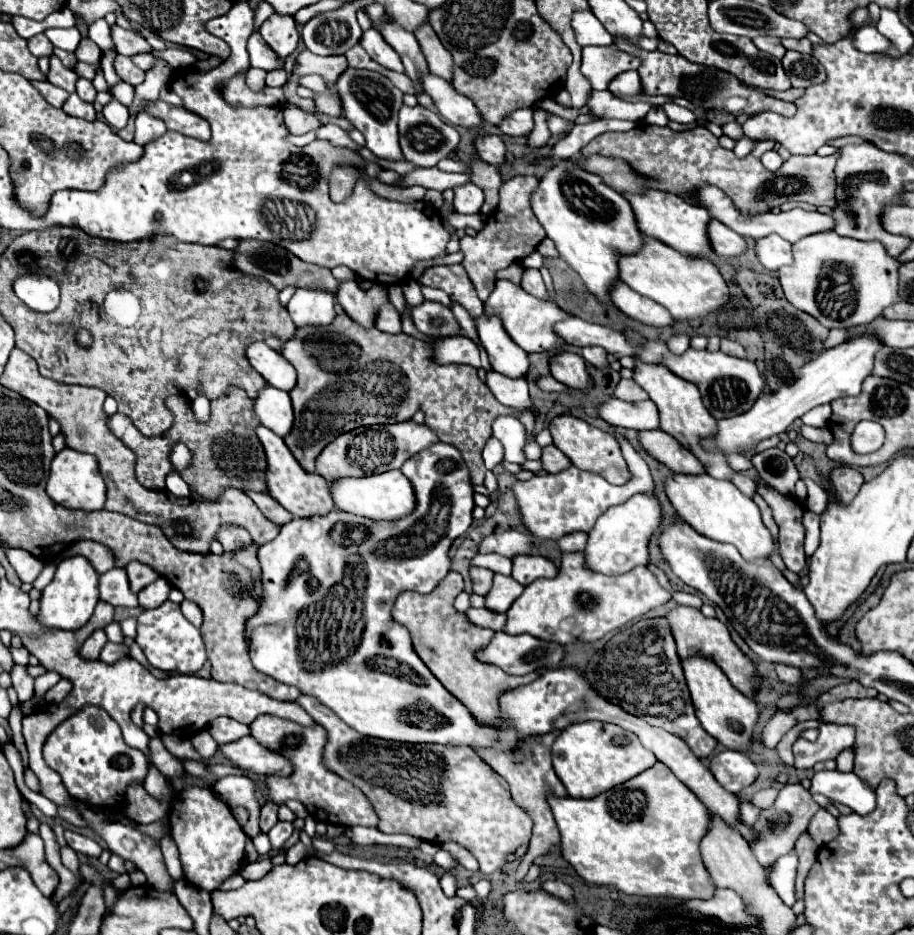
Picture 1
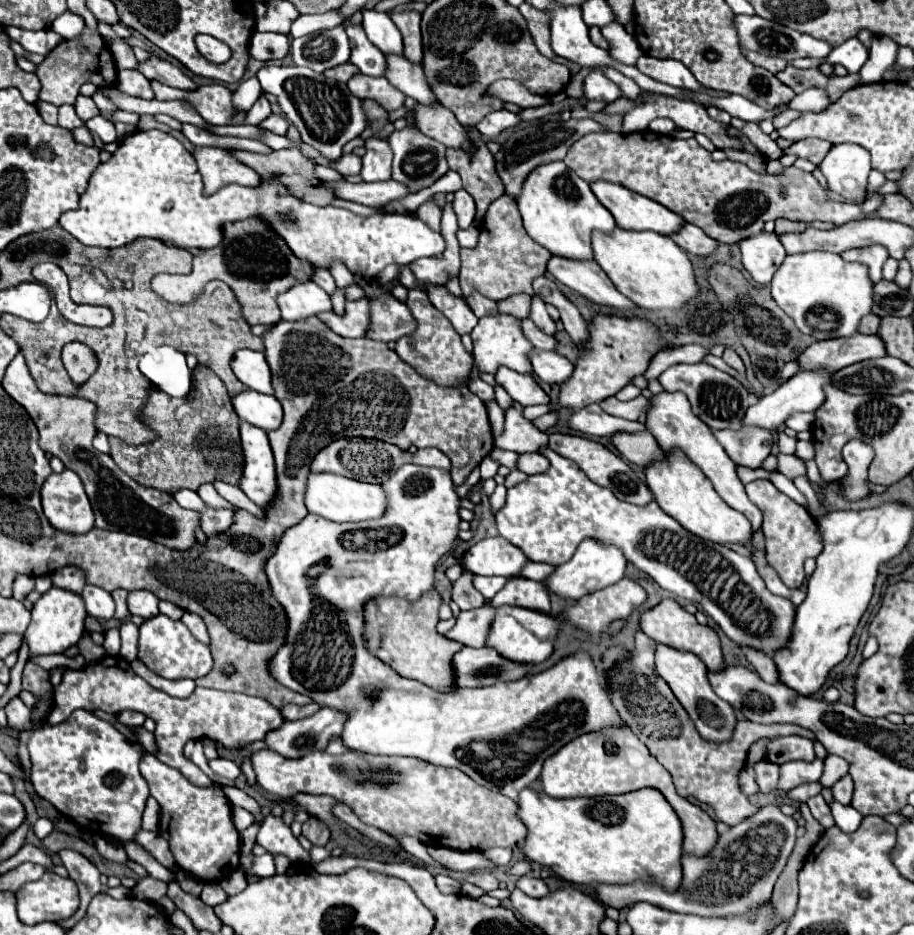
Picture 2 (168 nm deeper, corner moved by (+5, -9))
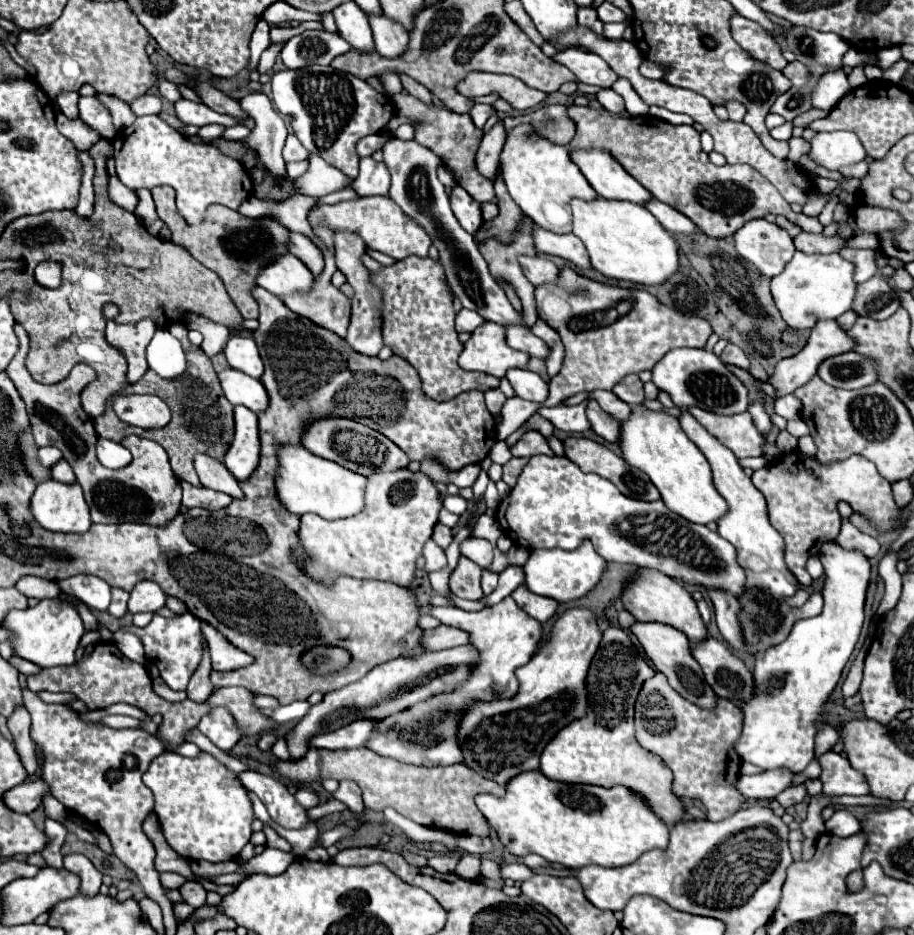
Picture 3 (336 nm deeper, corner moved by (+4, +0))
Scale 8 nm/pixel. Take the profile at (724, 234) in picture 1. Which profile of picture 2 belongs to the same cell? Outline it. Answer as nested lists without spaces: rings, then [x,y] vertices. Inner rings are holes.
[[[686,223],[678,233],[672,235],[672,239],[686,251],[698,257],[710,257],[718,249],[718,241],[708,237],[700,227]]]

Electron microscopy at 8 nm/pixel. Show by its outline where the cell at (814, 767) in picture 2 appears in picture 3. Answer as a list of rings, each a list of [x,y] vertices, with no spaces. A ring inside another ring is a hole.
[[[767,770],[753,776],[739,776],[735,782],[735,788],[745,796],[753,800],[765,800],[775,798],[779,792],[783,792],[795,774],[787,770]]]

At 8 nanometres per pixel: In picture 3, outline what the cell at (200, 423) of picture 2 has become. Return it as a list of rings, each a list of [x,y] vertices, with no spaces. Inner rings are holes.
[[[171,324],[169,332],[179,334],[179,342],[183,344],[185,358],[187,358],[187,370],[173,380],[165,380],[165,378],[157,376],[153,370],[147,370],[139,382],[129,384],[123,392],[125,394],[157,394],[171,408],[171,422],[159,430],[135,428],[125,422],[119,422],[117,414],[111,408],[111,402],[107,402],[105,414],[95,418],[95,430],[101,438],[113,440],[113,442],[121,442],[125,436],[135,434],[135,436],[143,436],[143,438],[149,438],[149,440],[161,444],[165,448],[165,452],[169,454],[169,462],[171,462],[175,476],[193,486],[201,486],[201,482],[195,474],[195,468],[193,468],[193,458],[195,458],[195,454],[203,452],[207,456],[223,460],[225,450],[229,448],[231,438],[233,438],[233,406],[231,406],[231,402],[227,402],[227,398],[219,386],[219,378],[211,366],[209,356],[199,346],[193,346],[189,342],[187,328],[183,324]]]

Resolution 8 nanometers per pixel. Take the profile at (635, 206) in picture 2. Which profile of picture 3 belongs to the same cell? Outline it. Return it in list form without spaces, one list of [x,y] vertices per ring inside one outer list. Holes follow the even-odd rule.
[[[569,148],[569,156],[601,198],[629,200],[635,204],[643,204],[651,198],[649,190],[645,190],[631,174],[627,174],[627,170],[607,150]]]

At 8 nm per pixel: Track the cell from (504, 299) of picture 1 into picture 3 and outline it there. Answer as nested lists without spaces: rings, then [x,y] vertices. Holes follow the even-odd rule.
[[[485,322],[465,342],[459,366],[463,370],[477,370],[503,378],[509,368],[527,368],[527,360],[529,356],[525,352],[507,346],[503,326]]]

